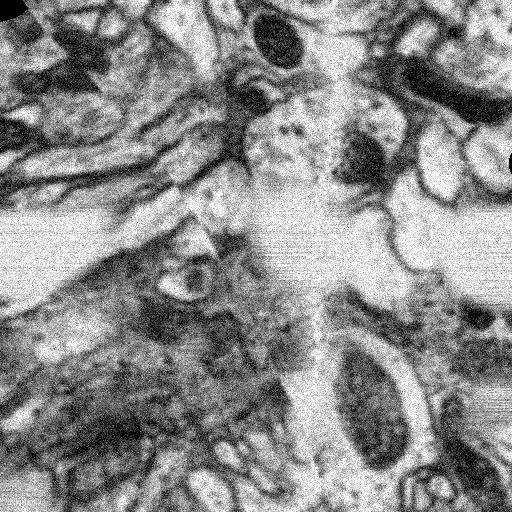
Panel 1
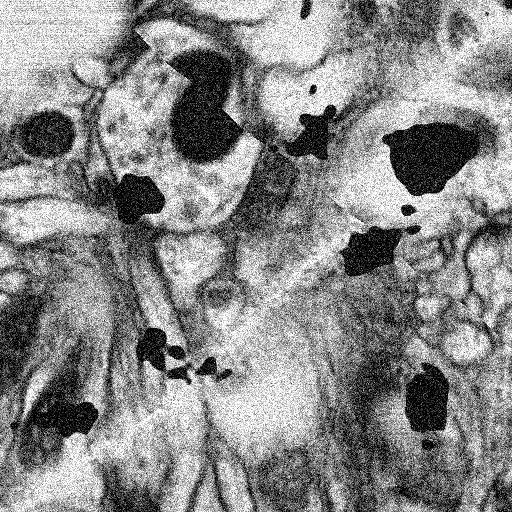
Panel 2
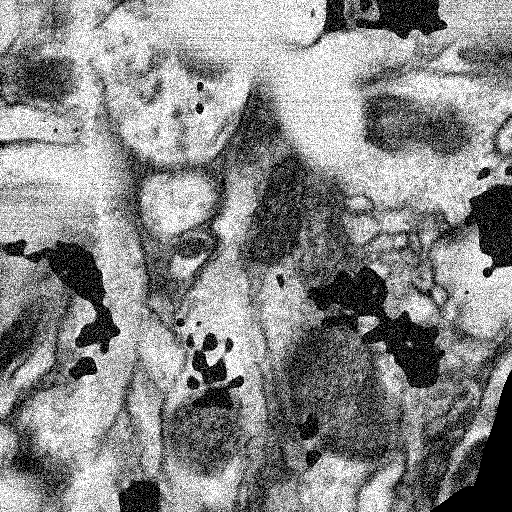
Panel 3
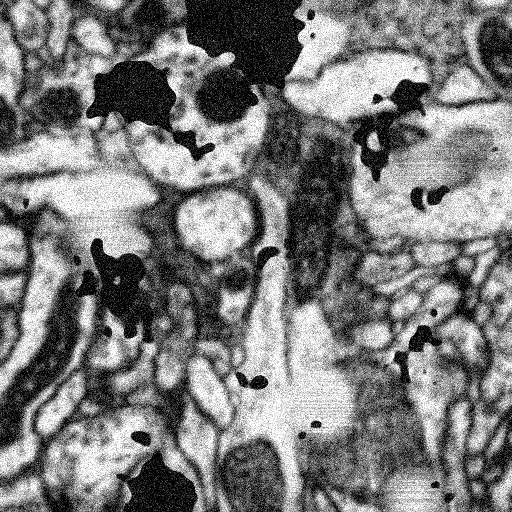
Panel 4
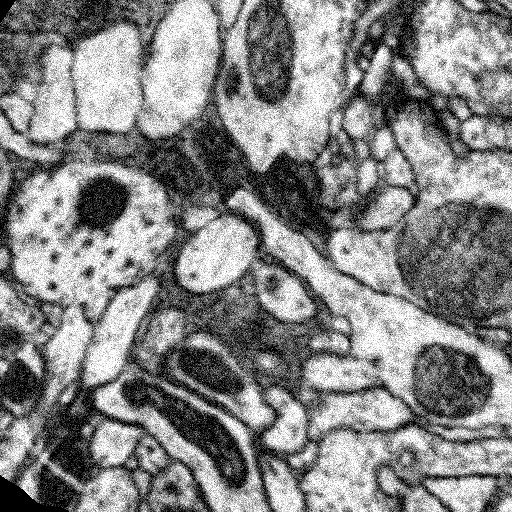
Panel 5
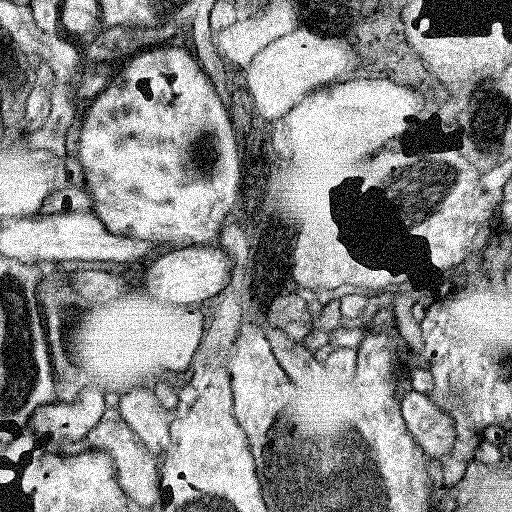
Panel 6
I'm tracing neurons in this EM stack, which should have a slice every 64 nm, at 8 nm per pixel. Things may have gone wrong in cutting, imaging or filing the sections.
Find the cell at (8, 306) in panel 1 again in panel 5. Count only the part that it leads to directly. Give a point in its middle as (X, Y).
(331, 371)

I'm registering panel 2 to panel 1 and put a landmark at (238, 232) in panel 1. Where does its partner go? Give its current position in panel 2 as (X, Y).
(218, 252)

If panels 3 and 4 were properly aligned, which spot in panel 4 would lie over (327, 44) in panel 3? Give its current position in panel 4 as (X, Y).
(330, 76)

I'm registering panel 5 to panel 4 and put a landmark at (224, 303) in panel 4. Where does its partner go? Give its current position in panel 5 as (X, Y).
(284, 308)

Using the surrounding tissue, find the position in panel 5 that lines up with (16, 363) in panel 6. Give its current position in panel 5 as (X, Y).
(200, 430)

